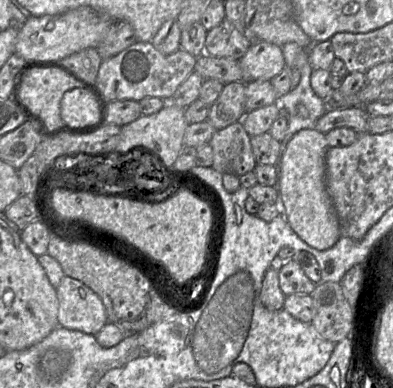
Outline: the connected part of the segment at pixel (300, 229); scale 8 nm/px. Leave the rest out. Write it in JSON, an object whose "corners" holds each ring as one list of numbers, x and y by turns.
{"corners":[[302,129,289,140,278,162,276,187,282,214,301,240,317,250,330,249,341,237,338,217,325,182,328,149,325,134,316,129]]}

